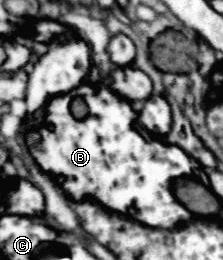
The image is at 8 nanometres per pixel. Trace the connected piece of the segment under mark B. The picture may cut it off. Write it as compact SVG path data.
M82 83L78 89L78 95L88 105L88 115L84 119L76 119L70 111L70 103L76 97L76 93L66 93L54 97L46 107L44 125L32 133L28 133L26 143L30 147L32 157L40 165L40 169L52 177L66 177L62 183L62 189L74 199L92 199L100 205L108 207L110 211L116 211L120 215L128 215L148 227L162 227L172 229L182 223L188 223L194 219L194 215L172 195L172 183L176 179L194 175L196 169L200 169L200 163L192 159L184 149L176 145L166 145L158 139L146 141L136 129L134 129L134 109L126 99L120 99L114 91L108 89L106 83Z

